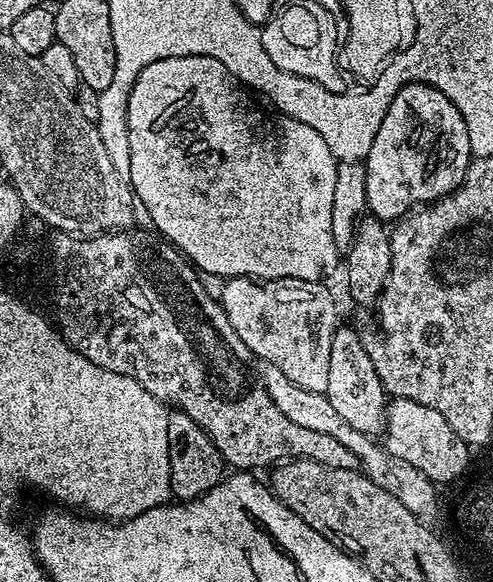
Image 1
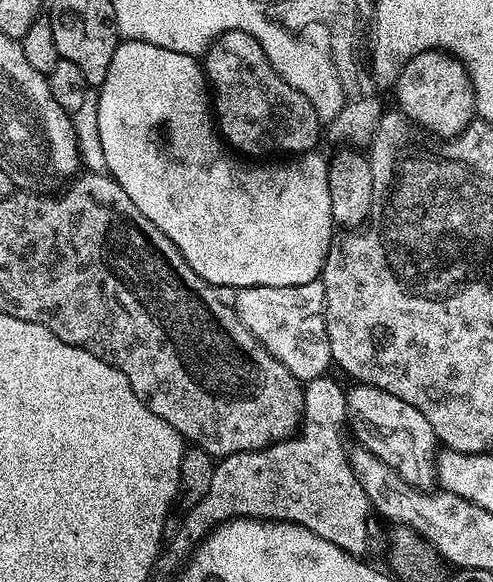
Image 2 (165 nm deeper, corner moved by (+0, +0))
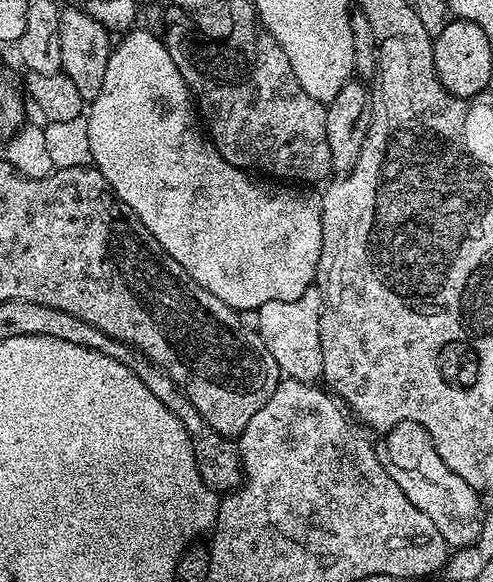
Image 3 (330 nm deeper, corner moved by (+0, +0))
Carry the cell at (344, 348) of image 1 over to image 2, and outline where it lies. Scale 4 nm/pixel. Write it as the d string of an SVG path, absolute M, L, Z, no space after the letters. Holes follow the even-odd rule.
M353 383L347 389L350 428L356 431L359 447L370 450L390 466L411 488L428 490L438 480L438 441L430 422L414 406L369 384Z

